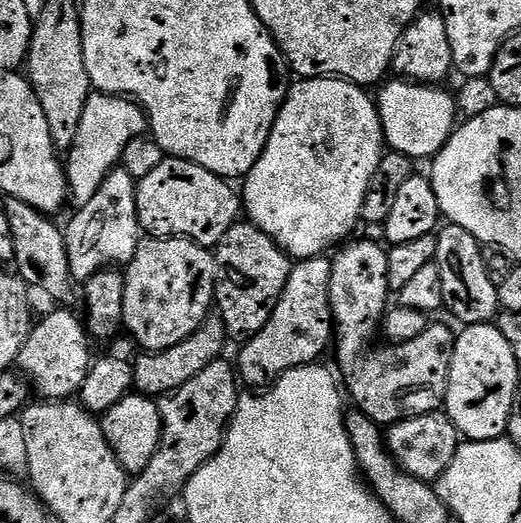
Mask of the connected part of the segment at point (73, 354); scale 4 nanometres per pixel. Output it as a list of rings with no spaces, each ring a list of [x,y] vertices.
[[[53,309],[46,319],[38,318],[30,331],[16,366],[30,388],[45,401],[69,401],[80,392],[91,366],[89,343],[91,336],[82,320],[76,319],[69,309]]]

